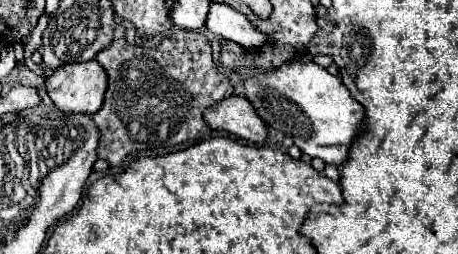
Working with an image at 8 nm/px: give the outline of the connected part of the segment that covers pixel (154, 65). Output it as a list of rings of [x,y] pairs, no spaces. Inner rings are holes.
[[[116,25],[114,43],[96,55],[96,61],[108,73],[108,89],[102,109],[92,119],[102,129],[98,157],[108,161],[110,167],[118,167],[136,151],[204,139],[210,133],[202,117],[204,109],[234,93],[230,79],[218,73],[206,35],[180,29],[178,39],[164,39],[158,49],[142,49],[130,45],[124,31],[124,25]]]

